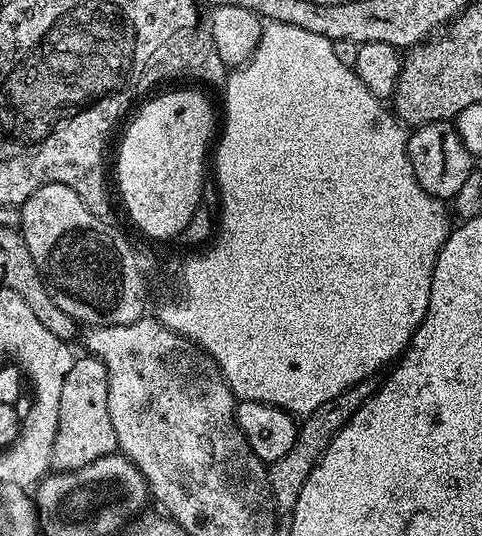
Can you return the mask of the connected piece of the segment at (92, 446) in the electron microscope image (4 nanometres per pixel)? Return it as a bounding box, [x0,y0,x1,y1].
[53,356,118,470]

